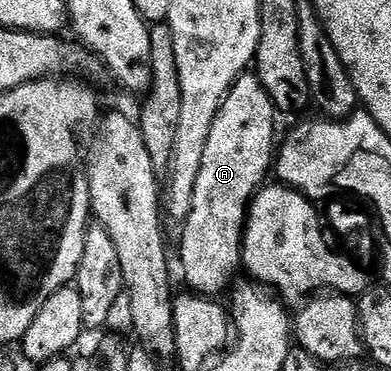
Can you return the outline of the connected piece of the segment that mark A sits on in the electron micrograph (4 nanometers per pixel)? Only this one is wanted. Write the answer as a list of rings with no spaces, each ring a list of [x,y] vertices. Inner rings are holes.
[[[247,72],[234,81],[216,112],[216,120],[212,120],[208,144],[204,147],[204,160],[200,160],[200,176],[196,176],[196,188],[192,192],[192,208],[180,226],[182,243],[178,246],[178,258],[182,261],[182,274],[190,285],[187,287],[193,293],[218,296],[226,285],[231,285],[230,277],[242,266],[241,238],[246,225],[246,212],[250,209],[250,199],[267,181],[266,173],[269,170],[271,173],[272,163],[276,158],[274,114],[276,115],[274,101],[270,99],[268,92],[264,92],[257,73]]]

